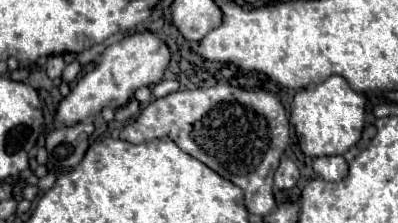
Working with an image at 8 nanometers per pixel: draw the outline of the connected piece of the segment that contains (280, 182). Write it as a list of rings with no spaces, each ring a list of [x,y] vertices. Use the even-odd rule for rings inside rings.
[[[282,157],[280,165],[274,173],[274,185],[278,189],[292,189],[296,185],[298,177],[300,177],[300,173],[298,173],[298,167],[294,165],[294,161],[288,157]]]

